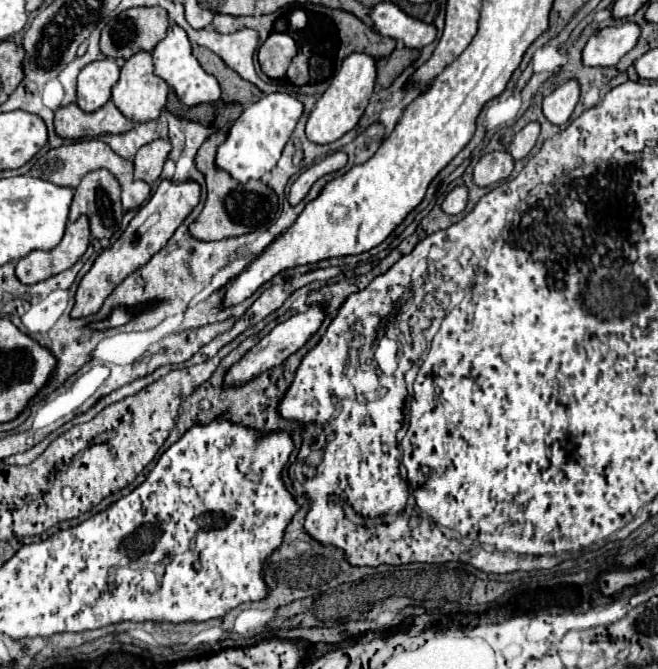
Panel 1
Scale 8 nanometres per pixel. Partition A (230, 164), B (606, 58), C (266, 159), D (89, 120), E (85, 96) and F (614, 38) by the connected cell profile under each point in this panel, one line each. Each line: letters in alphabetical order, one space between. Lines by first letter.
A C
B F
D
E

